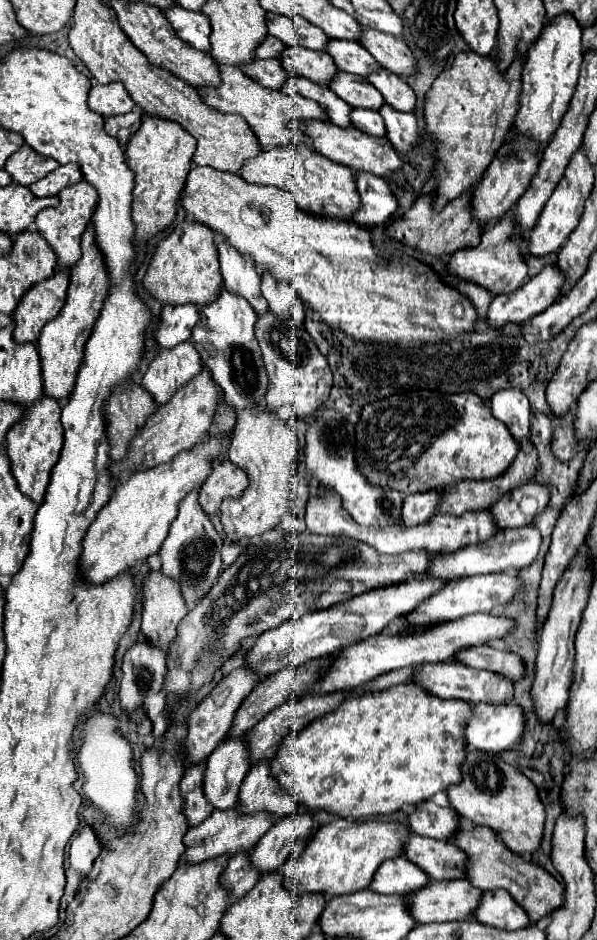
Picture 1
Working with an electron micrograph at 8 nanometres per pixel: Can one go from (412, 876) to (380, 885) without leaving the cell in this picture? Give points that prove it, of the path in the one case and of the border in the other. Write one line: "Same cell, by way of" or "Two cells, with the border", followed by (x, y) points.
Same cell, by way of (396, 882)

